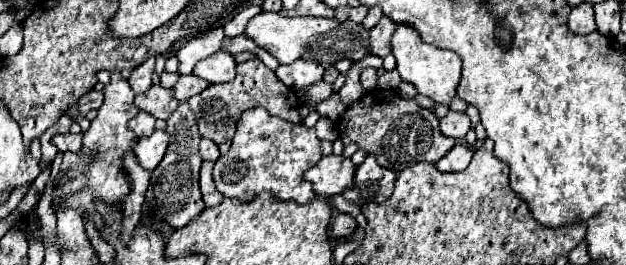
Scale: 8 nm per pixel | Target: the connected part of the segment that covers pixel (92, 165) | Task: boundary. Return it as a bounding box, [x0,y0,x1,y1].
[53,71,139,231]

